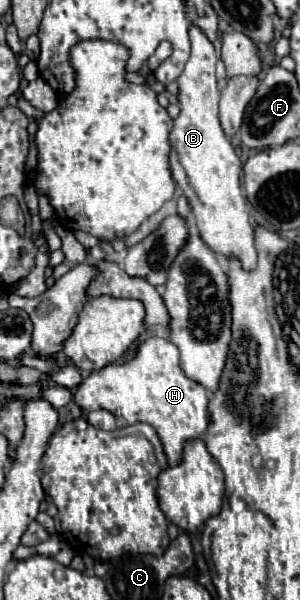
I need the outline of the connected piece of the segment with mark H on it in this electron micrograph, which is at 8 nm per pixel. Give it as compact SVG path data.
M149 337L137 349L131 361L103 367L91 373L75 391L75 403L85 411L105 409L125 423L149 423L155 427L169 466L176 466L183 459L185 443L201 439L209 427L209 395L205 387L193 383L179 367L179 351L161 337Z

